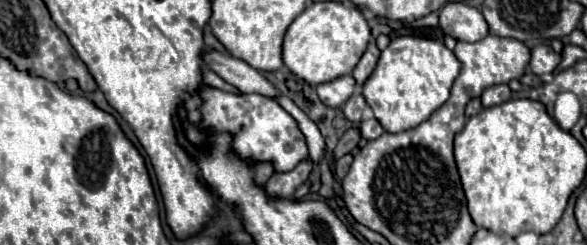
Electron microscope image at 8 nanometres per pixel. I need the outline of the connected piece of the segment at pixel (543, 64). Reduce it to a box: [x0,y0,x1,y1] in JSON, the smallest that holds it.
[530,45,562,75]

